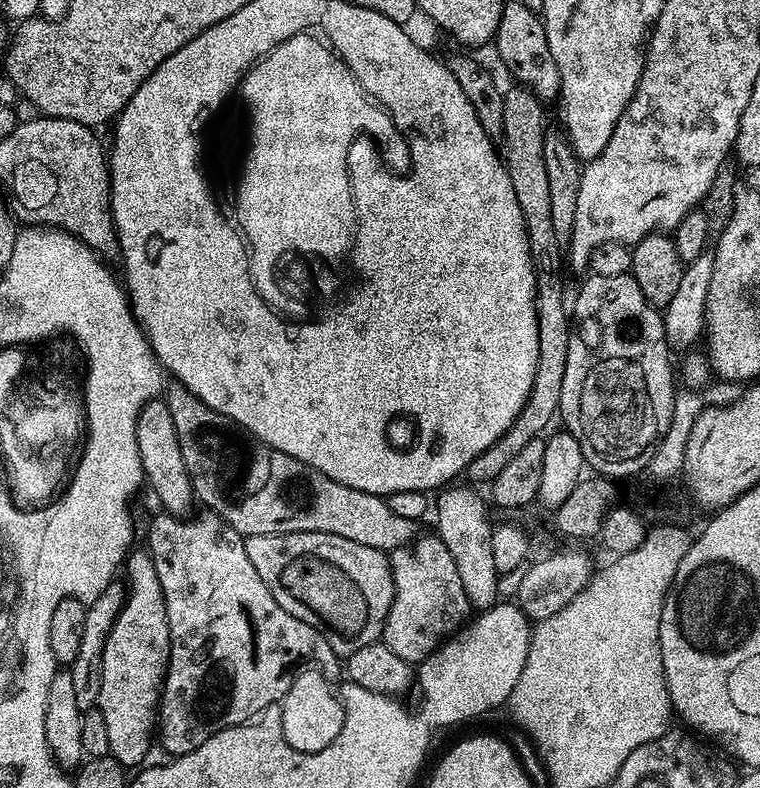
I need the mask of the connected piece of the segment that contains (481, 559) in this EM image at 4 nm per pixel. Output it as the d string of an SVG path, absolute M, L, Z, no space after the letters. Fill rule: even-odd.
M445 487L437 495L441 496L434 500L434 514L436 510L434 532L442 542L446 542L446 550L450 550L450 558L454 558L454 566L458 566L458 574L462 578L462 586L466 590L469 605L476 610L487 610L497 603L496 587L501 580L494 566L490 542L494 520L488 517L489 505L486 500L484 505L484 500L476 493L479 491L475 487L456 487Z

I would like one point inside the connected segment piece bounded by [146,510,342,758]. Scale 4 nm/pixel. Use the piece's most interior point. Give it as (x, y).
(233, 651)

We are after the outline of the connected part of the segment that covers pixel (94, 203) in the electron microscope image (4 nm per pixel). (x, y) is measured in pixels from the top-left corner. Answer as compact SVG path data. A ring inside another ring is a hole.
M40 114L36 120L17 123L14 134L8 136L8 152L16 156L16 196L24 200L23 223L28 226L59 228L79 238L87 248L91 248L101 260L120 260L120 243L116 227L112 221L112 181L108 171L106 148L100 145L93 129L66 118Z

